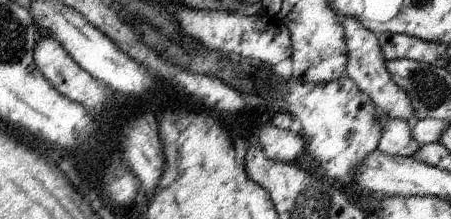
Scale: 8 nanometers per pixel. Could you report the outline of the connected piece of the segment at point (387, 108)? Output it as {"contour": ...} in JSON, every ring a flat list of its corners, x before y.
{"contour":[[343,18,343,25,348,43,348,67,345,74,356,82,356,86,373,101,377,109,381,109,388,117,407,120,413,125,415,117,412,115,409,97,402,88,399,88,392,81,392,76,387,70,386,60,378,43,378,37,355,19]]}

